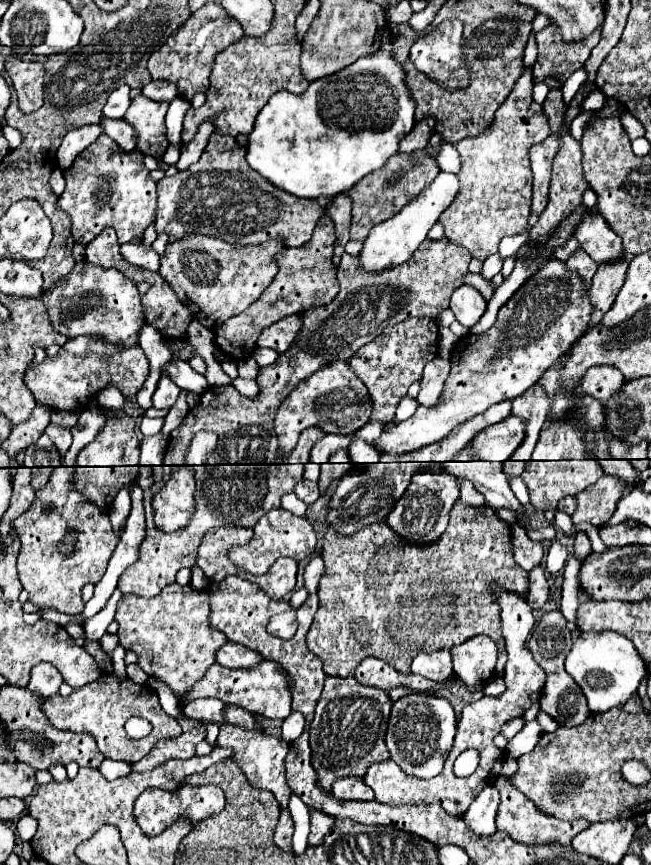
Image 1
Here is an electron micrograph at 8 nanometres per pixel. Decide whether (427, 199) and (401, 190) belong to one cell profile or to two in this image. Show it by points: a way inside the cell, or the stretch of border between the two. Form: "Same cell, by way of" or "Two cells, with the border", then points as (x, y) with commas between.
Two cells, with the border (365, 240), (370, 230), (376, 224), (389, 220), (394, 214), (402, 210), (409, 201), (418, 196), (441, 172)

